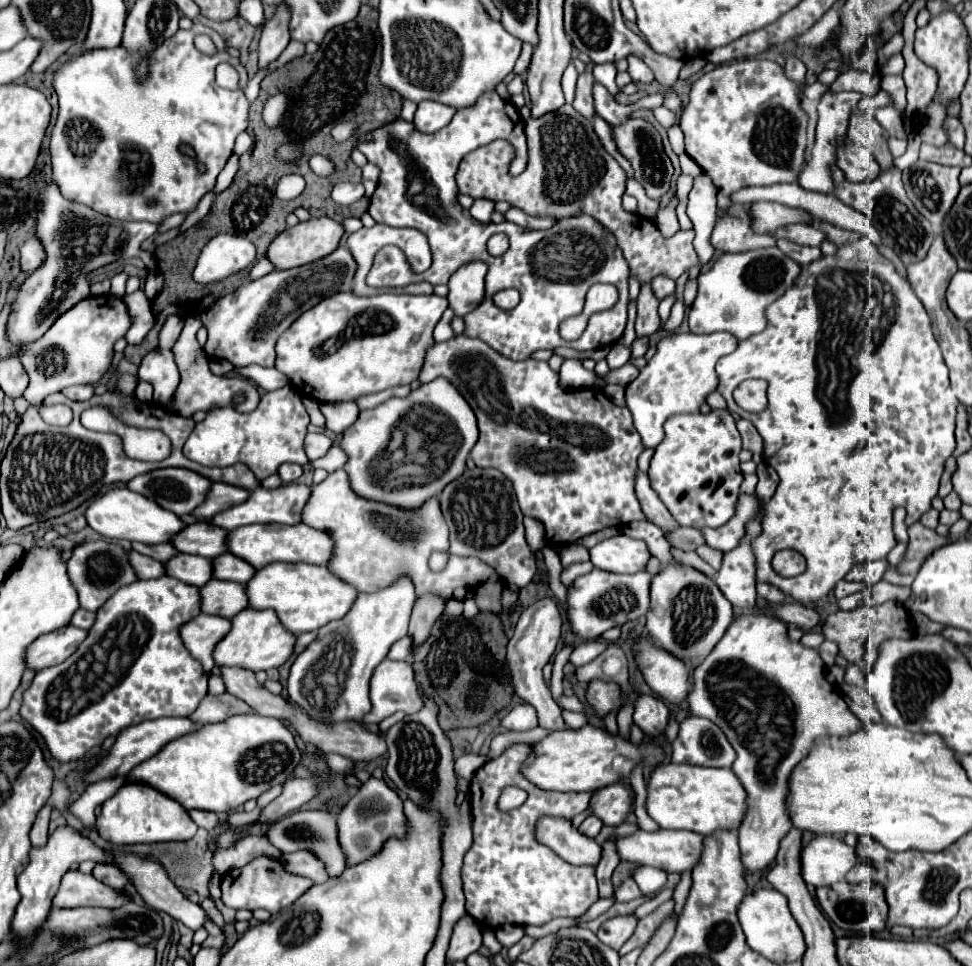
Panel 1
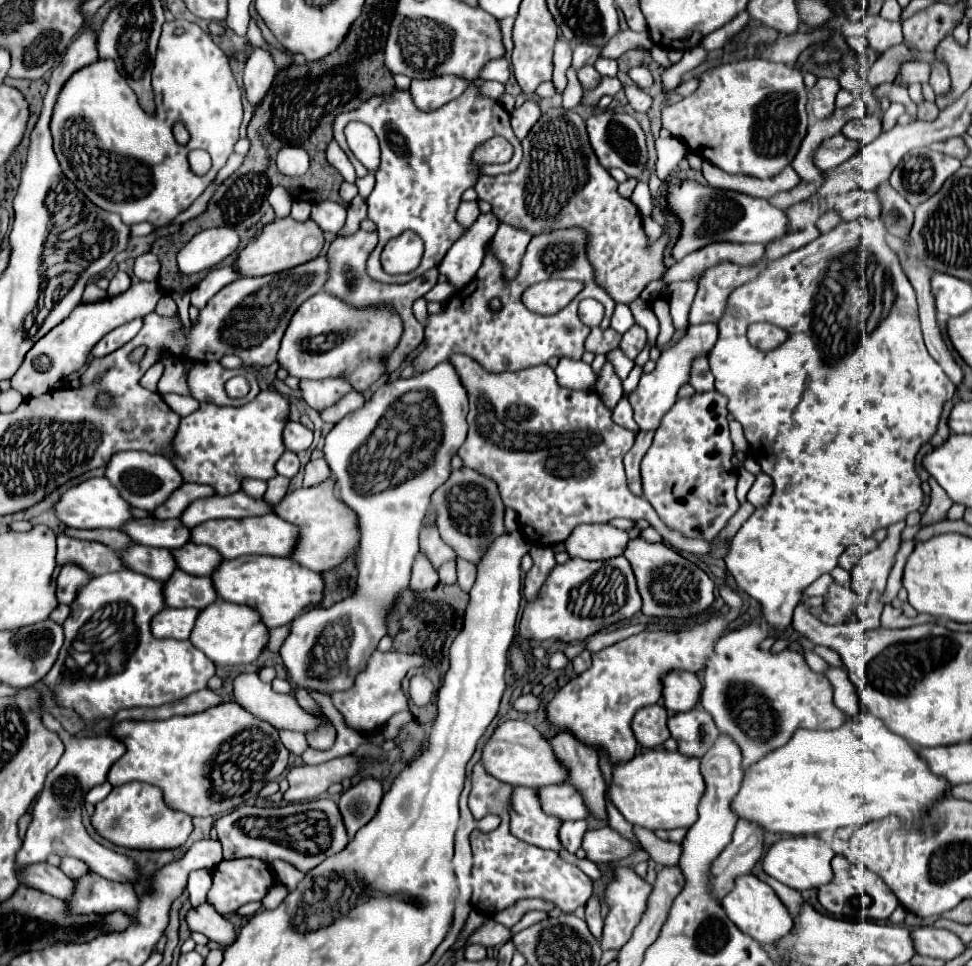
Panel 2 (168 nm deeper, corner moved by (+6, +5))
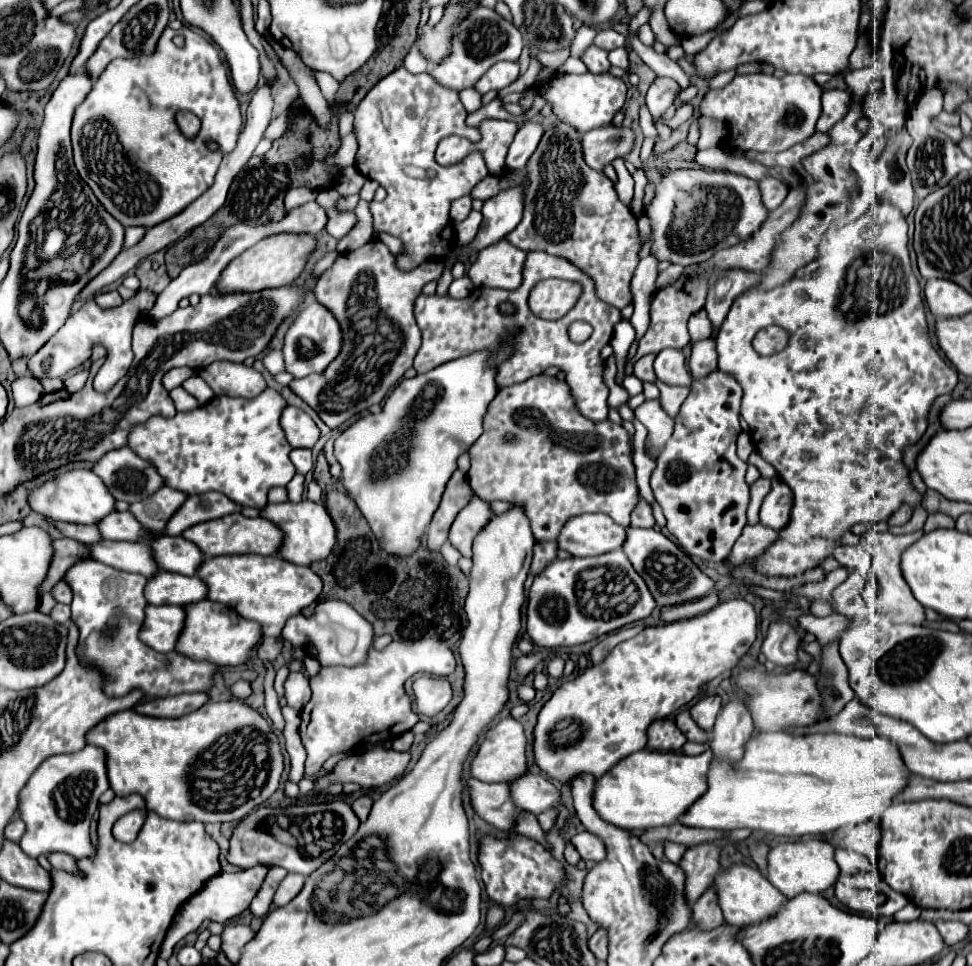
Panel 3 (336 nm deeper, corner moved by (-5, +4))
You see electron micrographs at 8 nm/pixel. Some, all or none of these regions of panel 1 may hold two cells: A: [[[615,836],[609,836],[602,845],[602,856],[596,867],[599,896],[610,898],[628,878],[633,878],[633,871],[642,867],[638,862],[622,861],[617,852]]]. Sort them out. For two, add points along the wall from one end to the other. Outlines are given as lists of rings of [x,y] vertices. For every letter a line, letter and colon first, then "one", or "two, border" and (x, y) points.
A: two, border (621, 860), (611, 874), (610, 879), (613, 891)

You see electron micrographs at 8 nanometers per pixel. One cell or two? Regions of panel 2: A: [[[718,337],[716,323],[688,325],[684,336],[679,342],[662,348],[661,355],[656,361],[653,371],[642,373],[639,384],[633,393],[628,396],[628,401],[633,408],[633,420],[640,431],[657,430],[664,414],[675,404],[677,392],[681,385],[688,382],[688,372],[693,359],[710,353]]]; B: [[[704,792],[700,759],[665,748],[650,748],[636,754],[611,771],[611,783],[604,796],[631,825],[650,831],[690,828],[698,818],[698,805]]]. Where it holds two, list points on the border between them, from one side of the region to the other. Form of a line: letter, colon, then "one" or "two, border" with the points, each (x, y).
A: one
B: one

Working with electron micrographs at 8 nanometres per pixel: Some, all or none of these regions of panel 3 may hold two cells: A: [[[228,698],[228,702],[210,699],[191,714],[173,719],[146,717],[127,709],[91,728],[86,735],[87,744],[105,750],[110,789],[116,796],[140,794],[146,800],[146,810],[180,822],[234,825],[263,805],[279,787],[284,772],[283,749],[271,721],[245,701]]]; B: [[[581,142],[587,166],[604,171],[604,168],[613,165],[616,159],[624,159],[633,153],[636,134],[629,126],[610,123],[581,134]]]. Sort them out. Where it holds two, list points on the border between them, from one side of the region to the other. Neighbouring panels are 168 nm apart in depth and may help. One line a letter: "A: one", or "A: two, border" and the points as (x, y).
A: one
B: one

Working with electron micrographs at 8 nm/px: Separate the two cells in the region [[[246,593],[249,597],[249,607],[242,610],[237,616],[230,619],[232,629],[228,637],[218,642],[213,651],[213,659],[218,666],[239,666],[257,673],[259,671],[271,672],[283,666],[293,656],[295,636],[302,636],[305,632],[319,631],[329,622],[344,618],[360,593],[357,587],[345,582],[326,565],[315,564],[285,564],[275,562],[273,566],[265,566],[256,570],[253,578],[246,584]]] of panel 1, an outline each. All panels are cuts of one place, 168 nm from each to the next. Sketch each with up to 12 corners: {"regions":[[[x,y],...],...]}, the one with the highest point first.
{"regions":[[[275,562],[246,584],[302,636],[344,618],[360,592],[326,565]],[[245,608],[218,642],[218,666],[271,672],[295,635],[270,609]]]}

